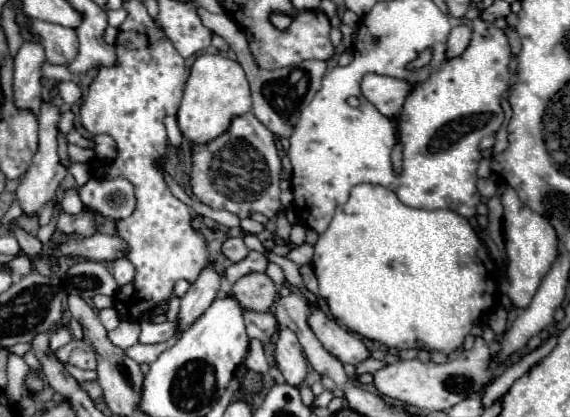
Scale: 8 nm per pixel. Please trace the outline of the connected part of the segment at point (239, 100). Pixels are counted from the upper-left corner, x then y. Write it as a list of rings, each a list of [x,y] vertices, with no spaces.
[[[221,53],[199,55],[191,67],[177,113],[181,133],[193,143],[207,143],[225,133],[233,117],[245,115],[247,111],[251,111],[251,91],[241,65]]]

